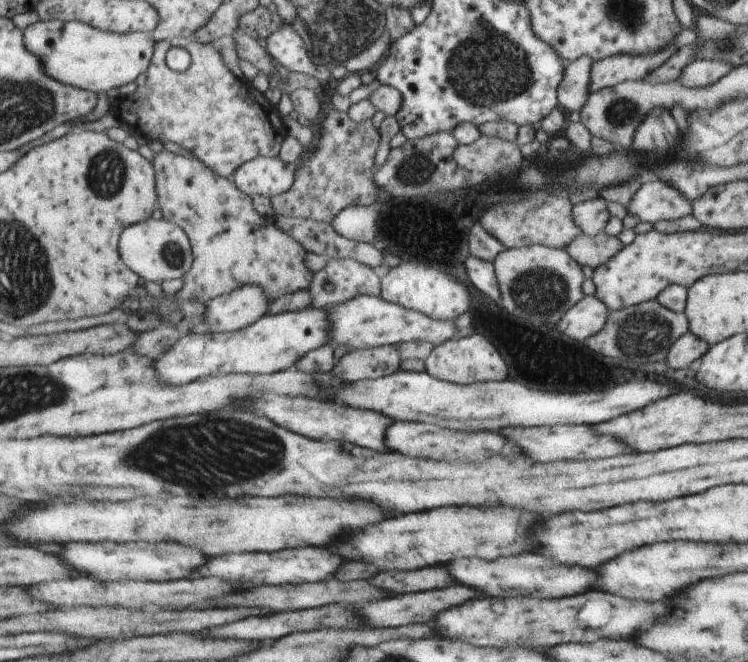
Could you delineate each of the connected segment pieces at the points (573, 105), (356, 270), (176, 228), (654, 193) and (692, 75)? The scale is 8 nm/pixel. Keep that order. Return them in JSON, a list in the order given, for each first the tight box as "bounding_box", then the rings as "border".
[{"bounding_box":[558,56,594,113],"border":[[[582,56],[566,63],[565,77],[558,88],[558,104],[570,113],[580,111],[589,98],[590,70],[594,62],[592,58]]]},{"bounding_box":[308,259,381,310],"border":[[[328,259],[327,266],[313,274],[308,290],[313,307],[330,310],[358,296],[381,297],[381,279],[355,259]]]},{"bounding_box":[122,218,195,284],"border":[[[152,218],[151,220],[140,222],[136,226],[130,226],[126,230],[126,236],[122,236],[122,258],[126,260],[126,264],[130,264],[130,268],[134,268],[134,272],[141,278],[160,284],[170,280],[184,279],[193,270],[195,264],[193,242],[189,233],[175,221],[165,218],[161,221]]]},{"bounding_box":[626,177,693,224],"border":[[[653,177],[642,181],[640,190],[626,208],[628,214],[638,216],[640,222],[651,224],[686,218],[693,213],[692,202],[686,200],[682,192]]]},{"bounding_box":[680,58,732,88],"border":[[[698,58],[692,64],[682,70],[680,82],[688,88],[696,86],[710,86],[718,82],[722,76],[726,76],[732,70],[732,64],[726,60],[707,60]]]}]

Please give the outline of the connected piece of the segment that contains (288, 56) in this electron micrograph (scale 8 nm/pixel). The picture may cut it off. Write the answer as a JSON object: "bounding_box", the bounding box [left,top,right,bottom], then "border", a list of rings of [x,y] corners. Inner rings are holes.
{"bounding_box":[266,24,334,84],"border":[[[284,24],[276,32],[272,32],[266,38],[266,48],[270,57],[291,72],[309,74],[326,81],[326,84],[334,84],[333,65],[323,66],[322,68],[318,68],[316,64],[312,66],[310,56],[304,48],[304,42],[298,34],[299,32],[292,30],[292,26],[285,26]]]}

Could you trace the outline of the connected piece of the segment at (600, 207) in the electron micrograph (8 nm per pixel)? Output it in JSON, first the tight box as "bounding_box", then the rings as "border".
{"bounding_box":[573,198,611,236],"border":[[[594,198],[574,205],[573,214],[574,224],[582,228],[582,234],[590,236],[602,233],[611,218],[604,198]]]}

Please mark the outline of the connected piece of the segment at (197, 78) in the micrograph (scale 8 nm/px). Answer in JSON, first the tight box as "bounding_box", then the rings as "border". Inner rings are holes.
{"bounding_box":[114,36,289,178],"border":[[[196,36],[178,37],[156,43],[156,54],[147,72],[145,86],[127,97],[121,98],[118,110],[114,111],[123,119],[131,132],[141,132],[148,140],[159,140],[162,144],[178,144],[194,154],[204,165],[218,176],[231,178],[242,164],[258,157],[279,157],[281,145],[289,140],[287,127],[282,123],[277,106],[265,98],[265,93],[254,88],[252,81],[232,76],[222,60],[222,54],[210,44],[200,44]],[[172,46],[186,48],[192,54],[193,64],[186,71],[171,70],[167,64],[167,53]]]}

